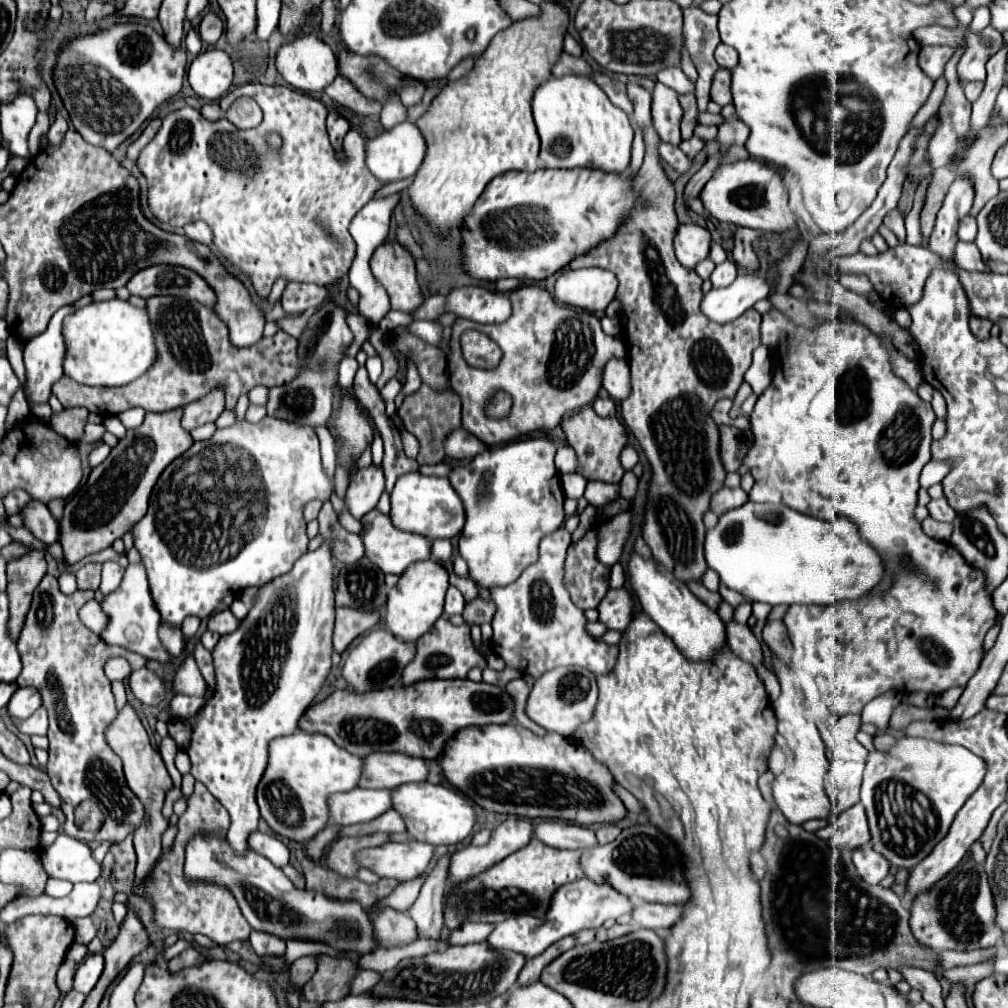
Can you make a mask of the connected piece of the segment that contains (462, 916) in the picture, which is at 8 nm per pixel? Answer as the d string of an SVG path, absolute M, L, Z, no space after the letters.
M534 837L524 849L508 855L490 869L478 873L476 877L470 877L468 881L454 885L446 895L448 901L444 901L444 925L450 931L454 931L466 921L500 923L512 915L542 917L548 911L550 899L560 885L584 877L578 865L580 853L582 851L548 847Z

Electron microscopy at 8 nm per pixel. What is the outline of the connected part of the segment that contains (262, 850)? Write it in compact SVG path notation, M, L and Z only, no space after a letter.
M252 833L250 839L250 849L262 857L266 857L268 861L272 861L276 867L284 867L288 863L290 851L288 847L274 835L266 835L266 833Z

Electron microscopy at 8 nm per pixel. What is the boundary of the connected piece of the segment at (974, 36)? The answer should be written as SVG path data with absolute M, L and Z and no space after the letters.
M966 29L968 49L958 63L958 79L964 81L984 81L986 79L986 61L1004 45L1002 33L996 29L984 29L980 33L972 33Z

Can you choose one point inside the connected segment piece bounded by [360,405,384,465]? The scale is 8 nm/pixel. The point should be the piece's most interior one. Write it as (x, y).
(377, 450)

